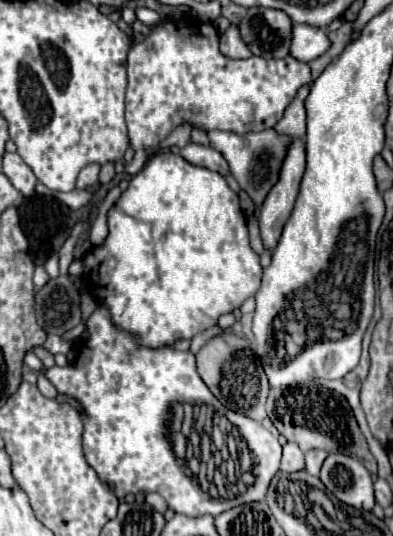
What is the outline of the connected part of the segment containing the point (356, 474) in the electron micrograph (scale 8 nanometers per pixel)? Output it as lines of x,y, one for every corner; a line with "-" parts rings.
330,453
322,465
320,479
330,493
342,503
356,509
372,511
374,489
368,469
354,457
342,453

